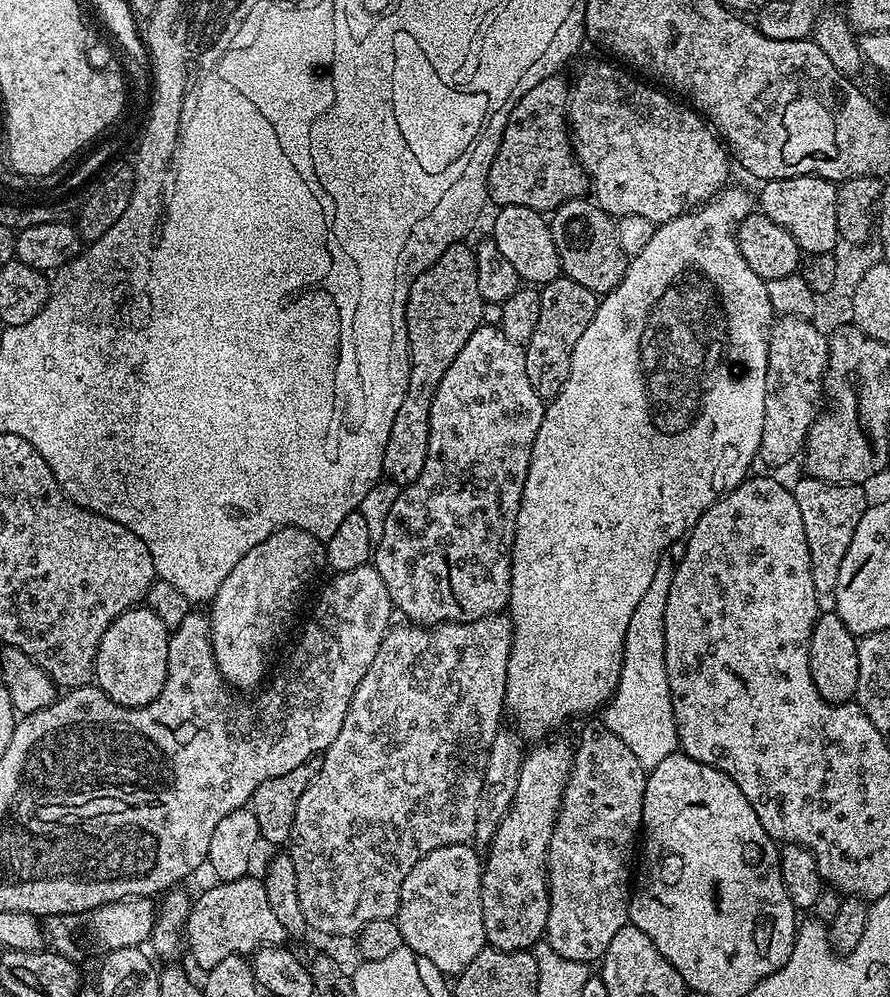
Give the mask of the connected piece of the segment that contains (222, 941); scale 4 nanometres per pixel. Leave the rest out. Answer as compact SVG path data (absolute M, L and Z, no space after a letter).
M249 874L238 878L237 880L226 880L223 882L213 883L213 888L208 888L200 897L193 899L191 901L189 910L188 910L188 922L186 925L186 948L192 951L192 960L197 964L201 970L207 970L218 966L218 962L222 962L222 958L230 958L231 956L238 955L242 957L247 957L249 954L256 951L257 948L262 948L265 946L280 946L285 943L286 933L282 922L278 922L278 918L274 918L274 910L270 910L270 902L266 899L266 886L264 885L263 879L259 875Z

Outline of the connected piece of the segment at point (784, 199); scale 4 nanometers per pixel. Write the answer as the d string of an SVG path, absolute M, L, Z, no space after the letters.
M791 176L781 180L763 181L759 187L759 211L764 212L766 218L778 222L782 230L790 230L801 253L822 254L832 252L837 247L840 234L836 209L837 185L833 181L823 180L821 176Z

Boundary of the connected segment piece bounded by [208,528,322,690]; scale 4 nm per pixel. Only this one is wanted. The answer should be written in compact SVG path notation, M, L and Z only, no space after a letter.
M277 528L270 538L258 542L254 550L238 558L238 566L226 574L218 594L210 601L210 619L208 625L212 631L212 649L214 662L224 676L224 680L236 690L240 688L261 687L260 679L268 668L268 651L276 644L276 639L288 628L288 623L296 616L296 607L300 604L300 591L316 576L316 563L322 560L322 544L315 536L306 534L297 528Z

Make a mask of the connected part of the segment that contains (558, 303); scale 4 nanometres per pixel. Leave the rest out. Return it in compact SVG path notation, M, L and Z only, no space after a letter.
M563 274L543 285L539 293L542 310L538 310L538 323L524 348L524 357L530 386L534 386L540 399L547 402L559 394L570 374L572 351L574 346L578 346L578 338L582 338L586 326L590 326L590 318L594 318L598 296Z

